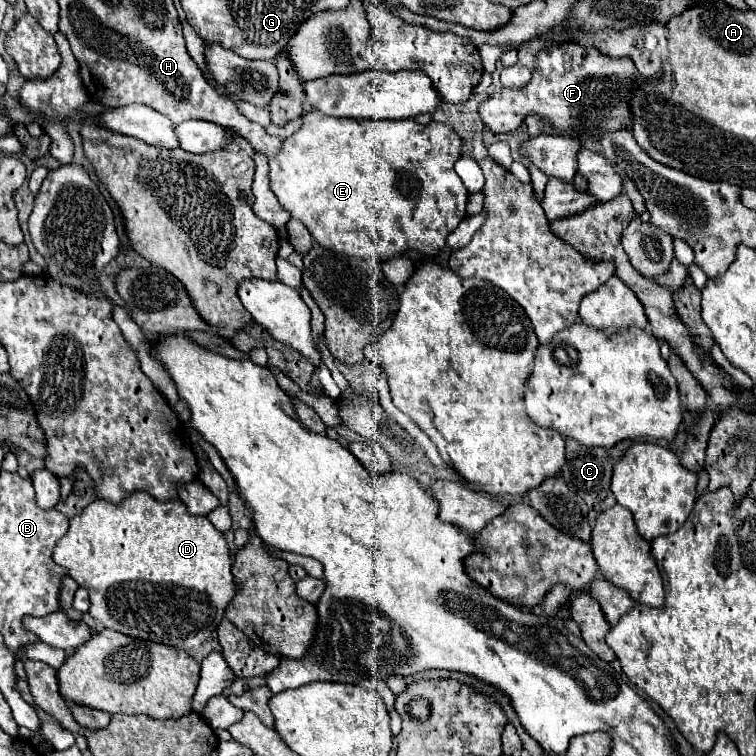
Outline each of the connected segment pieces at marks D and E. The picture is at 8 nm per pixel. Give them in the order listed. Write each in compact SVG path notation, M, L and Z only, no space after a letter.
M143 490L133 492L129 498L123 498L121 502L113 504L113 502L105 502L105 500L95 500L91 502L87 508L83 508L81 514L71 518L71 526L67 530L67 534L57 540L55 548L53 548L53 562L67 568L69 576L83 588L87 588L89 598L91 598L91 608L89 614L99 620L105 628L129 634L133 638L141 638L141 640L151 640L151 642L159 642L159 644L167 644L167 646L175 646L177 650L189 650L189 648L199 648L209 634L221 624L223 616L225 616L225 608L229 606L229 602L233 600L233 596L237 594L237 582L231 574L231 552L227 546L227 540L223 536L223 532L219 532L205 516L193 516L189 514L187 506L181 500L167 500L161 502L157 498L153 498L151 494L145 494Z
M311 110L309 114L303 116L303 124L297 132L293 132L287 140L281 142L279 152L269 158L269 178L271 178L271 190L275 192L277 200L281 202L281 206L285 210L291 212L293 218L299 218L311 232L311 236L325 248L341 252L345 256L359 256L359 258L367 258L373 262L385 262L389 258L395 258L399 254L403 254L405 250L413 248L423 256L435 256L441 248L445 248L445 240L447 236L457 228L457 224L465 218L465 204L469 198L467 188L463 186L461 178L457 176L457 172L453 170L455 162L459 160L461 154L461 138L457 136L457 132L449 126L449 124L441 124L441 122L431 122L427 126L417 124L415 120L355 120L355 118L331 118L325 116L317 110Z

